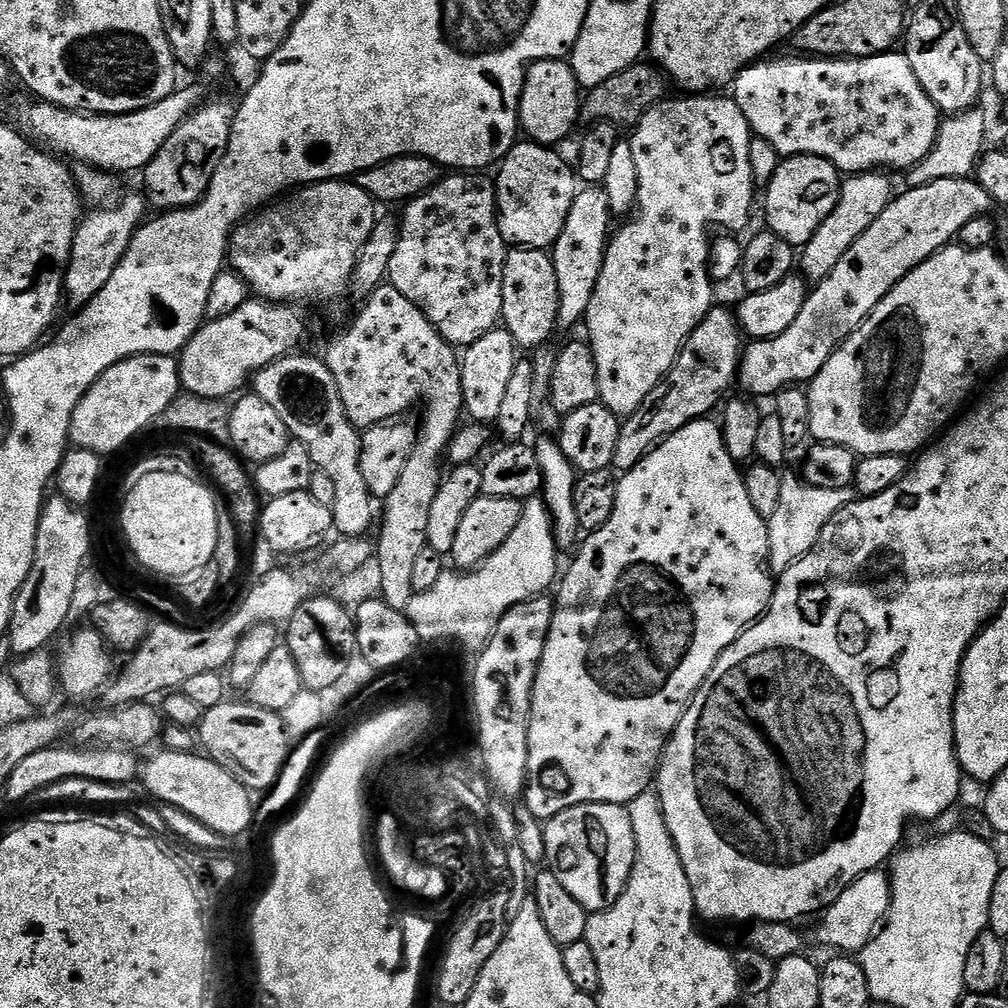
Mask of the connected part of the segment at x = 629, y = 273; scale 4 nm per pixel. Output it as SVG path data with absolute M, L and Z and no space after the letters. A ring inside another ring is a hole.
M688 94L683 98L685 100L671 100L671 98L665 98L660 101L660 103L654 105L650 111L648 111L645 116L637 122L634 126L634 131L631 133L630 141L633 148L633 158L634 162L637 163L637 198L634 211L631 213L630 219L627 222L629 224L624 224L615 229L614 235L609 239L608 242L608 253L604 255L604 265L602 266L602 274L598 278L598 286L594 290L594 298L590 298L590 306L588 307L588 315L586 317L586 325L588 324L588 335L587 339L590 341L591 348L594 354L594 362L597 364L597 390L599 392L599 403L604 404L610 409L616 416L621 418L627 418L632 416L638 410L638 406L642 406L642 402L646 402L646 398L652 391L659 386L664 380L666 373L674 366L674 362L678 358L678 354L682 350L684 341L690 338L690 334L697 328L697 326L702 322L702 318L707 316L708 311L714 306L714 300L712 300L712 287L714 287L714 281L709 275L709 265L710 257L712 254L713 241L708 238L708 227L712 228L729 228L727 230L732 234L739 234L744 227L748 224L748 219L752 216L752 199L756 196L756 191L758 191L758 185L755 180L752 179L752 171L750 170L750 142L752 141L753 134L752 128L746 122L746 118L742 114L742 110L738 110L736 101L729 98L727 95L720 96L724 94Z

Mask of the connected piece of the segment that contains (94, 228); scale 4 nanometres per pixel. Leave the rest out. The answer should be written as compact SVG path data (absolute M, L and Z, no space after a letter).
M137 192L122 197L113 208L101 207L94 210L96 212L90 216L85 215L81 219L80 227L76 229L68 273L64 275L66 300L69 305L73 304L73 309L79 310L89 304L98 294L98 290L102 290L102 286L110 282L110 274L118 270L118 262L122 262L134 234L140 229L141 224L145 223L150 205L147 199Z

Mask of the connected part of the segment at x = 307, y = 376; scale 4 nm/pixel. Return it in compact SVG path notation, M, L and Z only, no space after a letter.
M300 355L283 356L270 366L266 366L261 372L257 372L254 377L254 385L256 384L254 395L262 398L262 402L266 402L282 417L282 422L286 422L288 435L293 441L306 446L306 450L310 450L310 458L314 462L316 471L328 475L334 482L334 502L331 510L335 531L344 538L363 537L367 533L364 531L372 524L374 498L370 490L366 490L366 481L362 478L360 432L350 422L346 414L346 406L342 406L342 394L338 394L338 382L334 382L334 374L330 374L328 365L319 355Z

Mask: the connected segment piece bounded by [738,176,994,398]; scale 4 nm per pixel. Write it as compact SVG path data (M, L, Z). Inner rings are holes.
M962 176L908 188L901 196L899 193L864 231L862 238L842 254L842 262L809 291L802 314L794 318L792 325L769 340L752 340L749 348L747 345L743 349L739 387L744 387L749 397L772 398L789 386L807 385L851 332L860 327L874 306L894 290L897 282L935 252L953 243L968 222L989 215L991 208L994 202L990 194L975 179Z

